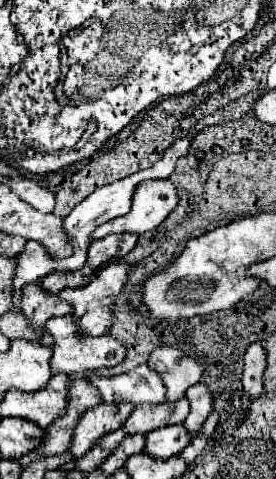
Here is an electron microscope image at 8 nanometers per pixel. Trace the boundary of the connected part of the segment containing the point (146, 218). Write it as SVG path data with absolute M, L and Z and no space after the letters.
M144 181L138 185L134 193L134 203L132 209L118 217L112 219L104 225L100 225L92 239L102 239L110 233L146 233L156 229L178 205L180 197L178 191L174 189L174 183L170 181Z

